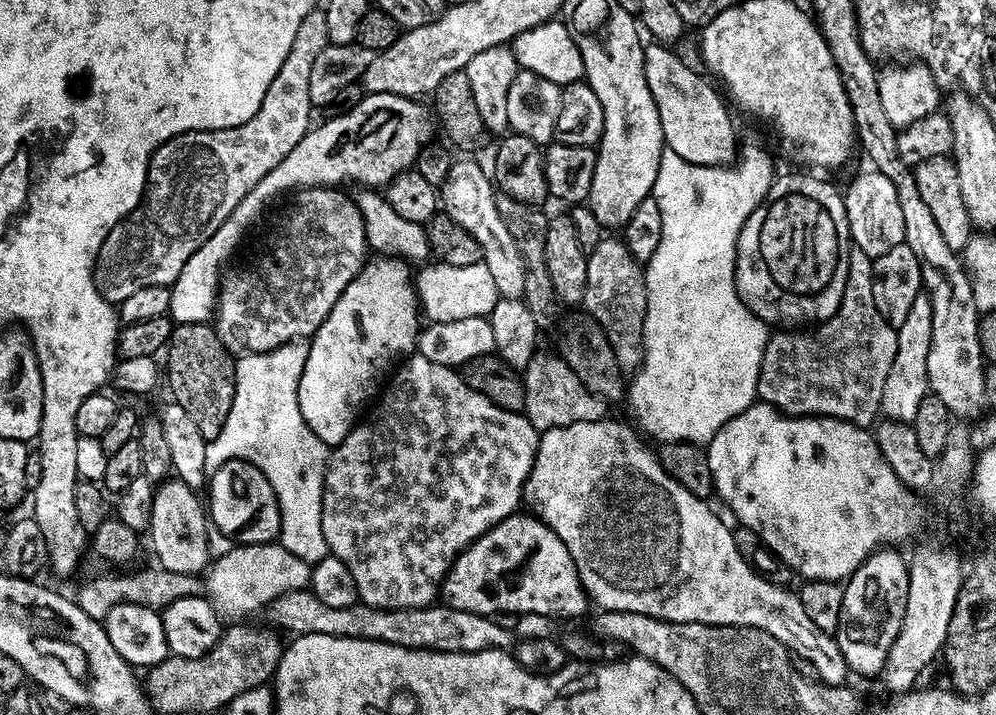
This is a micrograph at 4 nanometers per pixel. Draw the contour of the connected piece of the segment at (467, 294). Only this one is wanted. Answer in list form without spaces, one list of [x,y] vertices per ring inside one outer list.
[[[428,262],[421,268],[424,269],[421,270],[420,277],[417,280],[415,277],[414,280],[414,292],[418,297],[418,308],[429,316],[429,321],[458,322],[458,318],[491,317],[494,306],[502,298],[498,286],[494,286],[494,277],[482,262],[474,266]]]

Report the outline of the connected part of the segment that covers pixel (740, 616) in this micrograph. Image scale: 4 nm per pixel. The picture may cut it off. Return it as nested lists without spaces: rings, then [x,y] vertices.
[[[595,420],[594,422],[574,422],[570,426],[558,426],[557,428],[545,428],[540,432],[540,445],[536,451],[536,461],[530,470],[530,474],[524,483],[524,494],[522,497],[525,505],[529,504],[535,515],[546,527],[554,530],[558,538],[570,550],[570,558],[580,575],[580,581],[587,592],[589,601],[597,609],[606,612],[629,612],[630,614],[644,614],[650,618],[659,620],[669,620],[679,624],[713,624],[723,628],[757,628],[766,630],[774,638],[778,638],[788,647],[789,653],[796,653],[814,666],[817,677],[825,685],[840,686],[844,680],[850,676],[850,669],[846,658],[842,658],[842,650],[837,646],[835,639],[829,633],[818,630],[814,622],[810,622],[810,617],[802,610],[802,602],[795,591],[779,584],[766,582],[745,560],[742,554],[738,554],[738,546],[734,546],[732,537],[733,529],[727,528],[720,521],[720,516],[711,508],[707,499],[700,499],[690,494],[686,486],[680,484],[672,476],[668,476],[666,470],[660,464],[657,453],[648,449],[642,441],[636,437],[635,427],[627,428],[620,420]]]

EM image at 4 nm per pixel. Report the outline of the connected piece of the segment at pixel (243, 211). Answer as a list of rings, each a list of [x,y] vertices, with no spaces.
[[[369,92],[354,110],[325,119],[325,124],[309,130],[298,146],[294,146],[294,150],[290,150],[290,154],[286,154],[286,158],[282,158],[282,162],[278,162],[278,166],[274,166],[274,170],[270,170],[270,174],[266,174],[266,178],[262,178],[262,182],[234,206],[226,222],[222,222],[222,226],[218,226],[194,254],[190,254],[186,266],[182,266],[182,274],[178,274],[170,286],[168,315],[173,321],[176,324],[202,324],[213,319],[222,273],[226,268],[224,263],[243,242],[248,227],[259,218],[267,200],[282,195],[287,188],[340,186],[343,180],[353,180],[360,184],[356,186],[368,190],[380,190],[398,174],[409,171],[422,151],[424,145],[420,144],[432,136],[432,124],[434,128],[433,117],[430,112],[428,117],[427,110],[420,104],[423,103],[398,94]]]

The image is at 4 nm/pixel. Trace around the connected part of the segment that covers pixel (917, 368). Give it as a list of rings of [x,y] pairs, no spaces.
[[[927,295],[914,298],[914,306],[910,306],[910,314],[906,314],[906,322],[896,329],[898,350],[894,354],[894,366],[890,366],[890,374],[886,378],[886,386],[882,386],[881,413],[887,419],[911,422],[914,414],[918,414],[918,402],[929,395],[928,371],[926,370],[926,354],[930,354],[930,338],[932,337],[932,307]]]

